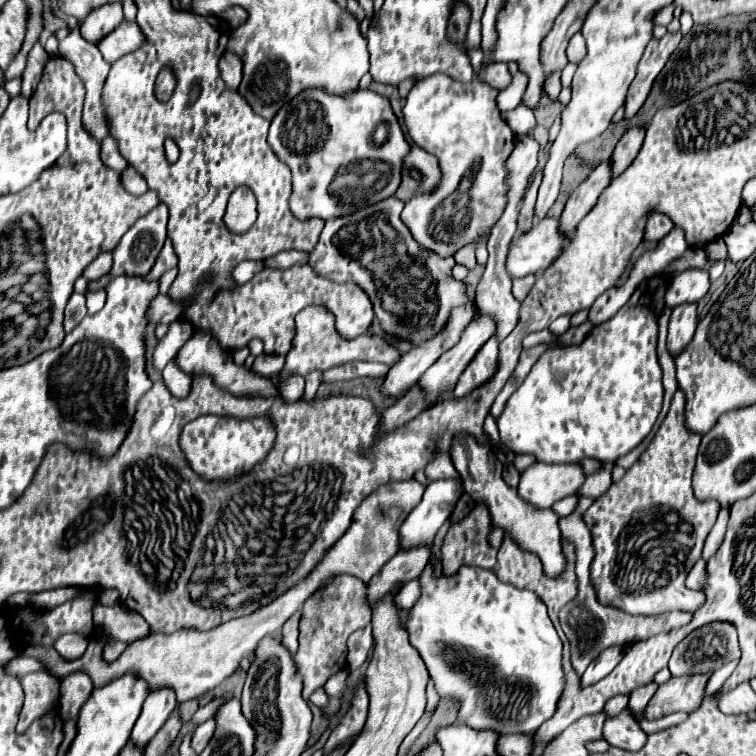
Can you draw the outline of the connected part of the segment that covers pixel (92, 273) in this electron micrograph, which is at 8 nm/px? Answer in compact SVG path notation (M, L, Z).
M102 252L85 270L85 278L87 280L101 280L103 276L107 276L111 272L112 262L112 252Z

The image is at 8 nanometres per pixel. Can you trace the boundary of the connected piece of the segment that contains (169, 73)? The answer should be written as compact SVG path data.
M165 66L165 68L159 72L159 76L157 76L157 82L155 82L155 96L157 96L159 100L167 102L167 100L171 98L173 90L175 90L175 82L177 82L175 72L171 70L171 66Z

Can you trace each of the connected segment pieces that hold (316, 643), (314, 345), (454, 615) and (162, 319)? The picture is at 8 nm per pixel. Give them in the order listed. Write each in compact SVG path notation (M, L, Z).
M335 576L319 592L315 592L303 604L303 616L299 622L299 650L295 662L303 676L303 698L325 686L331 674L337 674L347 666L347 638L371 622L371 608L365 598L365 584L355 576Z
M309 306L305 310L301 310L295 318L297 322L297 334L293 338L293 348L287 354L287 362L285 368L281 370L281 378L287 378L291 374L299 374L299 376L307 376L313 370L329 370L333 366L341 366L353 360L365 360L367 362L383 362L390 368L401 358L401 352L395 344L379 338L379 336L369 336L363 334L355 340L346 340L337 334L335 330L335 318L333 314L323 314L325 306Z
M433 564L419 576L423 594L411 608L407 630L411 646L423 658L439 696L461 702L459 722L475 730L501 726L505 734L533 734L555 710L565 686L561 668L561 640L547 616L545 604L529 590L503 584L495 572L463 566L451 578L433 578Z
M159 294L151 306L149 306L149 322L155 322L155 324L171 324L175 322L181 312L183 312L183 304L173 300L171 296L163 296Z

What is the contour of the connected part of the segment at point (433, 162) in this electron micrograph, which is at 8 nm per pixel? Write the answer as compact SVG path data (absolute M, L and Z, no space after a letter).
M411 144L407 158L403 158L401 186L395 192L399 200L409 200L415 192L431 192L437 188L441 170L437 158L427 154L423 148Z

